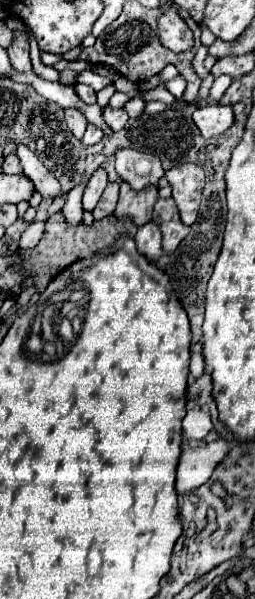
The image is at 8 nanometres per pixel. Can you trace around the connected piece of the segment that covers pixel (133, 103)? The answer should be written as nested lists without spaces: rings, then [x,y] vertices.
[[[135,96],[133,100],[129,100],[129,102],[125,104],[125,110],[127,110],[127,114],[129,114],[131,118],[139,118],[139,116],[143,114],[143,110],[145,110],[145,100],[139,98],[139,96]]]

